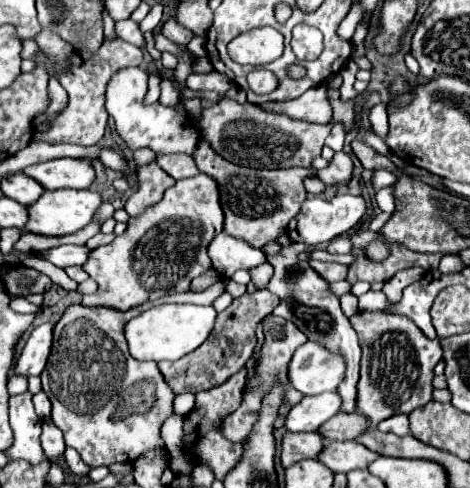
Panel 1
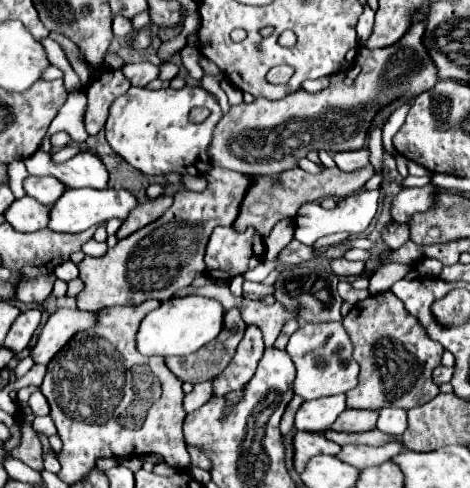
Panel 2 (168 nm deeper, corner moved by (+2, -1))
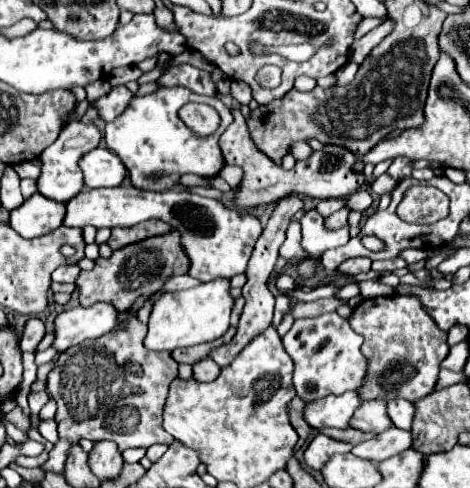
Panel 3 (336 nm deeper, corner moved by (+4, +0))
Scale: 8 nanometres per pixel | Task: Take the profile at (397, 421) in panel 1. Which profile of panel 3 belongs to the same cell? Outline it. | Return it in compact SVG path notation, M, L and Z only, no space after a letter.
M393 399L393 401L387 403L387 413L389 413L395 427L405 429L405 431L411 429L411 421L413 421L413 413L415 413L411 401Z

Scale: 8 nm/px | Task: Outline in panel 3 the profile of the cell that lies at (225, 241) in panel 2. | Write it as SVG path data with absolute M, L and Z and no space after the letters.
M115 187L115 189L85 189L67 201L67 215L63 217L65 227L131 227L147 219L163 219L171 227L181 231L183 249L191 259L189 275L199 281L231 279L237 273L245 273L251 251L263 231L259 219L251 213L241 215L235 209L223 207L215 199L191 195L187 191L165 191L151 193L139 191L137 187Z

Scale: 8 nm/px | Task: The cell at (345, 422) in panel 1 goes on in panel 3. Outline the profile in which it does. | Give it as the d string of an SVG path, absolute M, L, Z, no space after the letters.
M381 399L375 401L363 401L355 415L351 417L349 427L359 429L359 431L371 431L371 433L383 433L385 429L391 427L391 419L387 417L385 403Z

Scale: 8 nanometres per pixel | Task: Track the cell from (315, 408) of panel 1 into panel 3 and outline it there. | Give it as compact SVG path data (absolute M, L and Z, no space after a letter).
M347 391L343 395L329 395L307 403L303 409L303 417L313 429L323 429L323 427L345 429L349 427L349 419L359 405L361 399L357 397L357 393Z

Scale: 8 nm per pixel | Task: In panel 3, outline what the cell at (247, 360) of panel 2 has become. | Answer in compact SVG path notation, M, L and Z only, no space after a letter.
M289 195L285 199L279 201L279 205L275 207L267 227L263 229L261 237L259 237L259 243L255 245L255 251L249 259L249 265L247 265L247 283L243 287L243 297L247 301L245 309L243 309L243 315L239 319L239 327L237 327L237 333L233 337L231 343L211 351L211 359L215 363L219 363L221 367L227 367L227 363L231 363L231 359L235 359L235 355L239 355L239 351L243 351L243 347L247 347L247 343L251 343L251 339L255 339L255 335L263 333L267 327L271 327L271 317L273 317L273 307L275 307L275 297L273 293L269 291L267 287L267 281L269 281L269 275L275 267L275 261L277 261L277 251L279 251L279 245L285 241L285 231L287 231L287 225L289 225L289 219L303 207L303 199L299 199L297 195Z

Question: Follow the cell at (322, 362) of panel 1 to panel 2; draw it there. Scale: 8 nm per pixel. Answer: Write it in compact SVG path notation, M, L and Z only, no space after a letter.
M321 322L321 324L303 324L289 340L287 352L297 366L297 376L293 390L303 400L315 400L323 396L335 396L349 392L357 386L359 364L353 358L353 346L347 330L341 322Z

